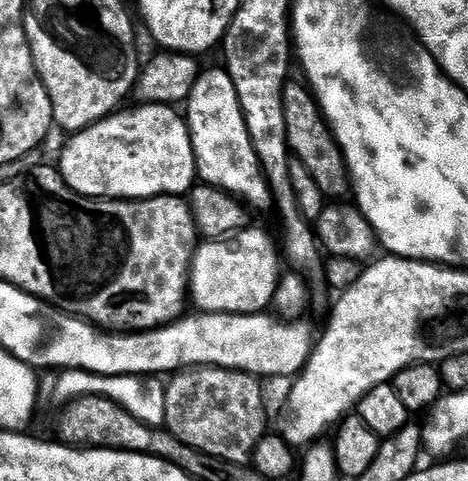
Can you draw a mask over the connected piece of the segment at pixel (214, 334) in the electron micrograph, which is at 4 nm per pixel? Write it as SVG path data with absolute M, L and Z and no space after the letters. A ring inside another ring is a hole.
M194 312L178 318L156 330L113 334L101 332L97 327L92 332L92 366L88 371L96 375L166 376L186 369L217 368L241 370L256 378L262 376L299 375L314 349L314 334L306 320L287 323L266 312L258 314L203 313Z

